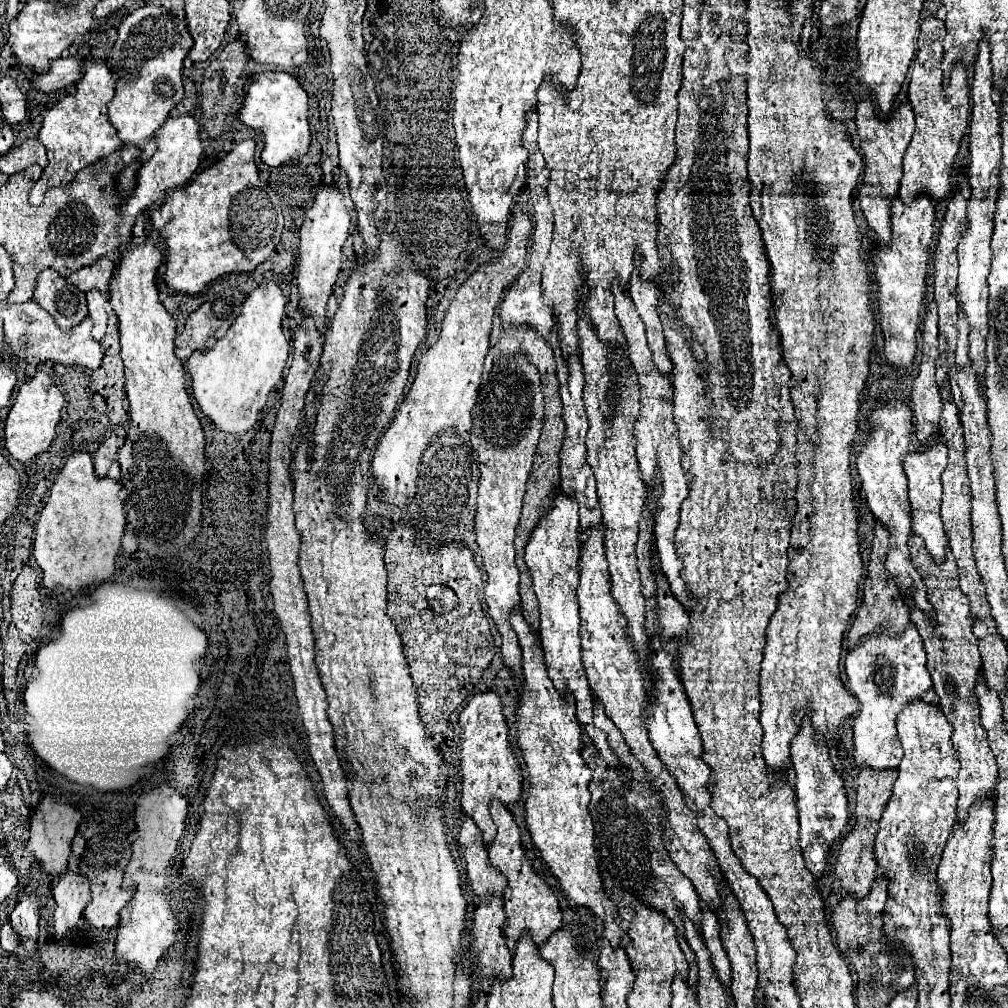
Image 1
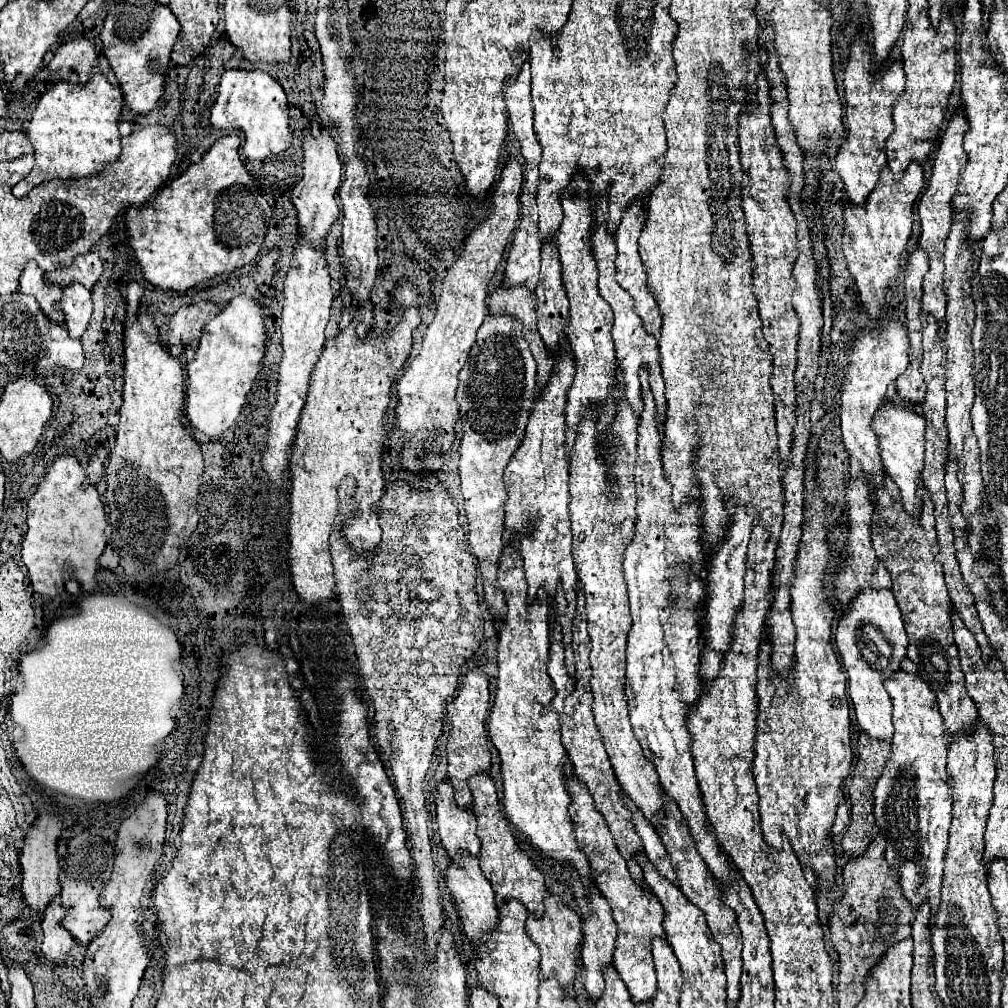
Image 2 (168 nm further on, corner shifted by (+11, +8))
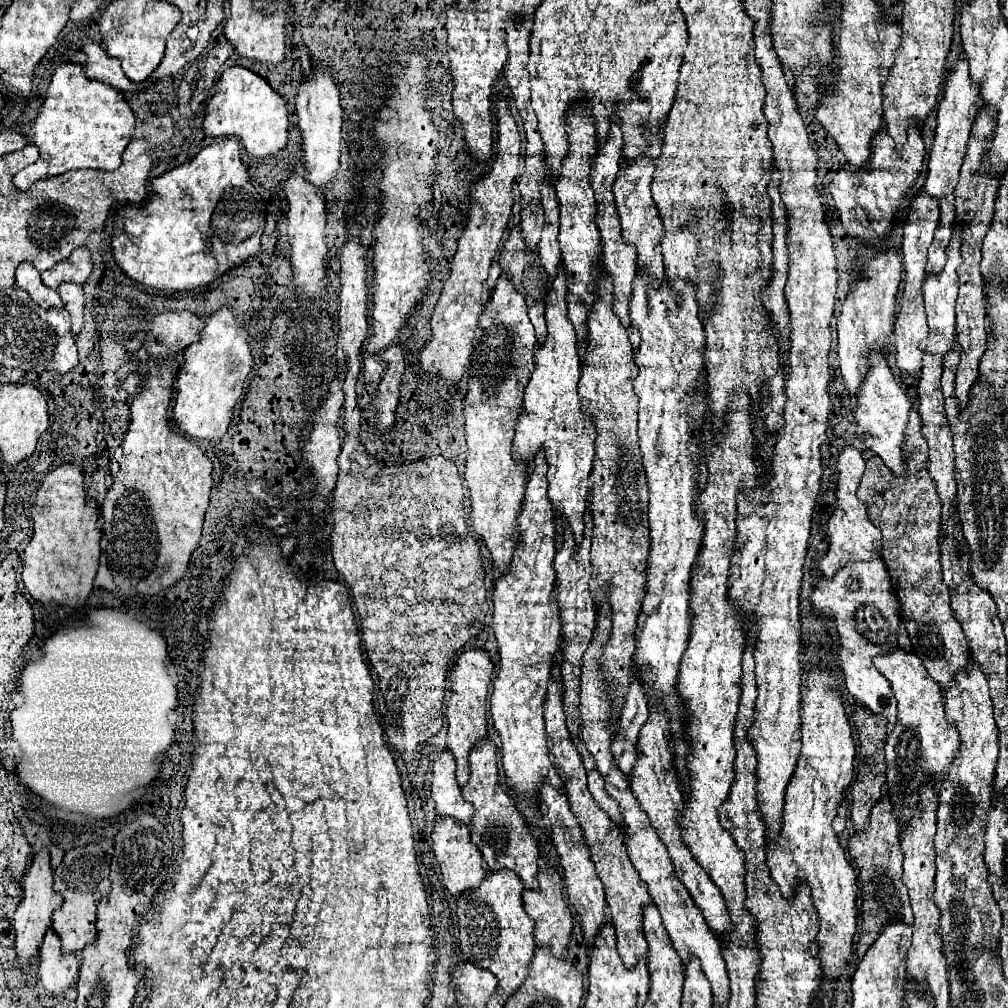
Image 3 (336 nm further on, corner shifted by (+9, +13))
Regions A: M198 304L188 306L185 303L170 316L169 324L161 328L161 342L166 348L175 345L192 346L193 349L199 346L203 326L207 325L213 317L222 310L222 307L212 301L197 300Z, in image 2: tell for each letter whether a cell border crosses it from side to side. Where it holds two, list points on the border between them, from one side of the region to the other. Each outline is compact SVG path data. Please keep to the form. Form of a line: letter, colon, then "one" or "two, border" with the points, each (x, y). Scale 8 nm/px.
A: one

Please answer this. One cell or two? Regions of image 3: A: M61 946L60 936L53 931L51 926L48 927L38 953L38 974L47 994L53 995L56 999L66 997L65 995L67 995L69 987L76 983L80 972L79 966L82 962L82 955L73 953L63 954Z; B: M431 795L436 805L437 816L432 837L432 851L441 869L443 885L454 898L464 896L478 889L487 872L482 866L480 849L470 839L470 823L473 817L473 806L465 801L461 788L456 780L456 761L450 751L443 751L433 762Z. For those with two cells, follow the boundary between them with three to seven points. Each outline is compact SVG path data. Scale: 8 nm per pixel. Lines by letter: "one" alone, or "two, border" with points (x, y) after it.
A: one
B: two, border (438, 817), (449, 817), (459, 824), (469, 826)

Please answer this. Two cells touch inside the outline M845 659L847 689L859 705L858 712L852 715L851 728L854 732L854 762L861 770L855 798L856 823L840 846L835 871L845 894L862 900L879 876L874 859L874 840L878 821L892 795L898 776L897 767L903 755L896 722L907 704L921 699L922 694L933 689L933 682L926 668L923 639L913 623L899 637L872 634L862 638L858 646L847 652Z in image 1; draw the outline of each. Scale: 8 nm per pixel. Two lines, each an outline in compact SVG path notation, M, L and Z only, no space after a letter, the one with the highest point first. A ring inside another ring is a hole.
M910 623L907 630L899 637L891 635L872 634L862 638L858 646L849 650L845 657L845 672L848 677L847 689L855 700L858 701L858 712L852 715L852 732L854 732L854 762L856 766L872 768L872 770L888 770L897 768L902 760L903 748L898 738L896 722L900 712L907 704L921 699L922 694L933 689L928 669L926 668L927 656L916 625Z
M863 767L858 774L855 798L856 823L842 842L835 864L836 877L838 877L842 890L847 896L854 897L856 900L862 900L870 893L874 881L879 876L874 859L874 840L878 831L878 821L890 800L897 776L897 768L872 770L872 768Z

